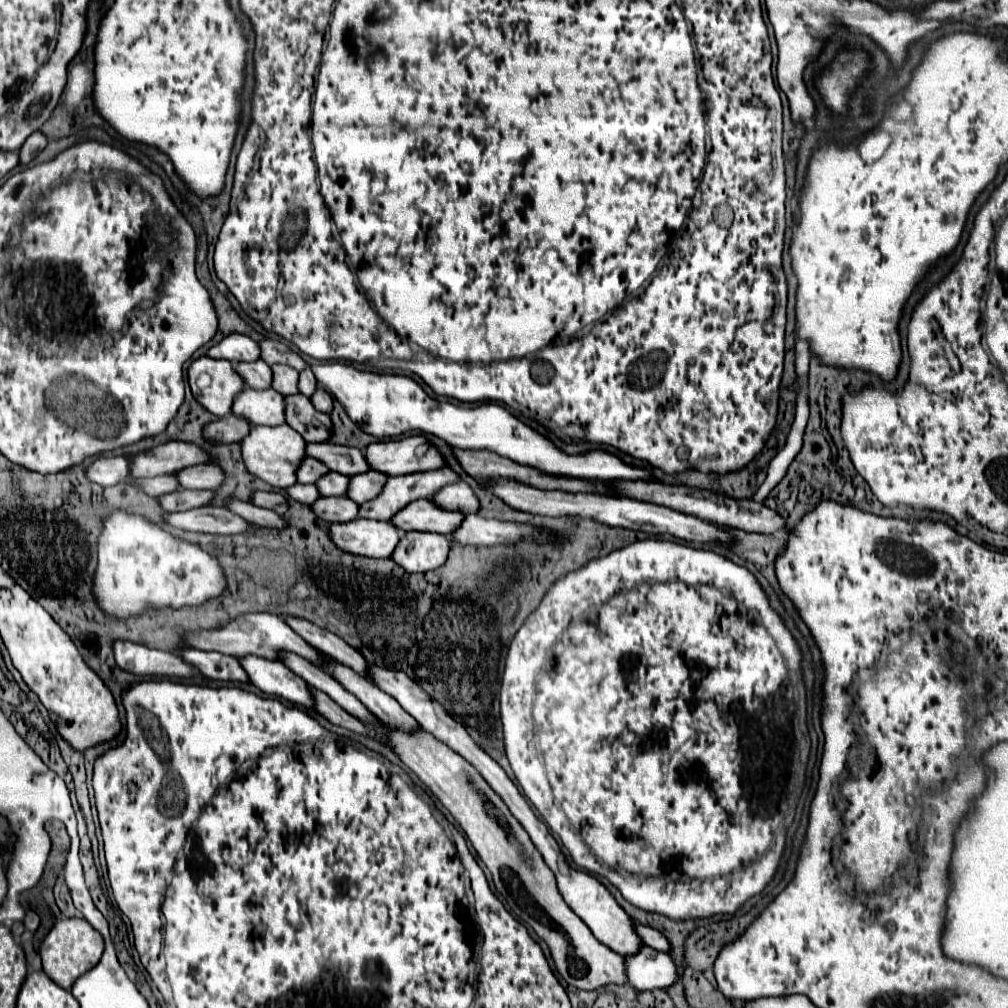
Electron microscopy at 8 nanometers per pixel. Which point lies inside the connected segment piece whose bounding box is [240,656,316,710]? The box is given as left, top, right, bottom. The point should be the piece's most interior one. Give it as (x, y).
(274, 678)

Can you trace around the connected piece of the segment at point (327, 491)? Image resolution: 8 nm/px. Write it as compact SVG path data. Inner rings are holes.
M338 472L326 474L326 478L320 478L316 482L322 496L346 496L348 484L350 484L350 476L344 476L344 474L338 474Z

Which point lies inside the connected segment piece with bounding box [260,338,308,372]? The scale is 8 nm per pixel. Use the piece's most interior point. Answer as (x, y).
(273, 352)

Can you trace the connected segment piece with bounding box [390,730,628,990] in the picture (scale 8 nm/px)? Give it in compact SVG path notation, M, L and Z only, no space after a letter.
M390 730L390 738L394 738L394 746L398 746L398 758L430 788L430 792L460 824L476 854L490 870L492 882L510 906L510 912L548 944L560 976L580 990L598 990L606 984L628 984L626 960L598 942L590 928L566 906L558 894L556 878L546 866L542 854L538 854L526 830L522 830L520 822L514 820L502 798L494 794L486 780L474 772L462 756L454 754L426 730L414 734L414 738Z

